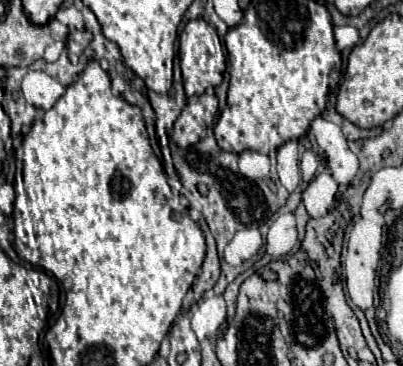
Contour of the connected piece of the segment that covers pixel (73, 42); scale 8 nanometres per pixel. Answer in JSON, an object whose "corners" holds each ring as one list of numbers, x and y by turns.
{"corners":[[71,30,71,32,69,32,69,36,67,36,67,50,69,50,69,60,71,60,73,64,77,64,79,56,83,54,83,50,85,50,87,44,91,42,91,38,93,38,93,34,87,32,87,30,83,30,83,32]]}

